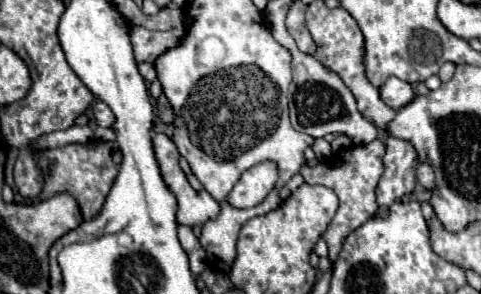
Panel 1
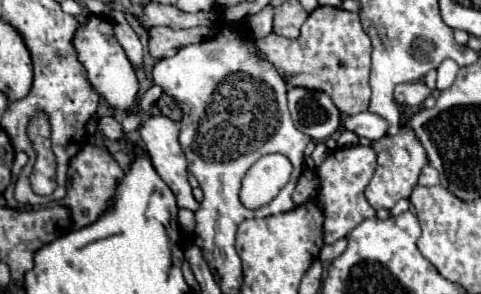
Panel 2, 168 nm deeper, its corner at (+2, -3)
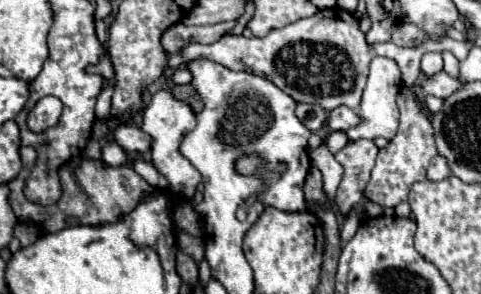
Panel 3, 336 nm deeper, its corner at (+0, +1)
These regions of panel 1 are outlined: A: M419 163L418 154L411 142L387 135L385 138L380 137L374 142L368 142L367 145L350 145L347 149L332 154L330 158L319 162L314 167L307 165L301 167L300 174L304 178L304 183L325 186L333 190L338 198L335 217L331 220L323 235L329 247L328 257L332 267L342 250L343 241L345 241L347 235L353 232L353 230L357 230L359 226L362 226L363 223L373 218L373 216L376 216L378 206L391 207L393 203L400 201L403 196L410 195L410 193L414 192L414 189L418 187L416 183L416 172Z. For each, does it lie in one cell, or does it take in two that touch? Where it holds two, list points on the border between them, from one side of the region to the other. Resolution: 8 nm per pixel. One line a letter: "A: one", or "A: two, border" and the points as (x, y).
A: two, border (383, 138), (383, 168), (374, 190), (375, 201), (378, 205)

